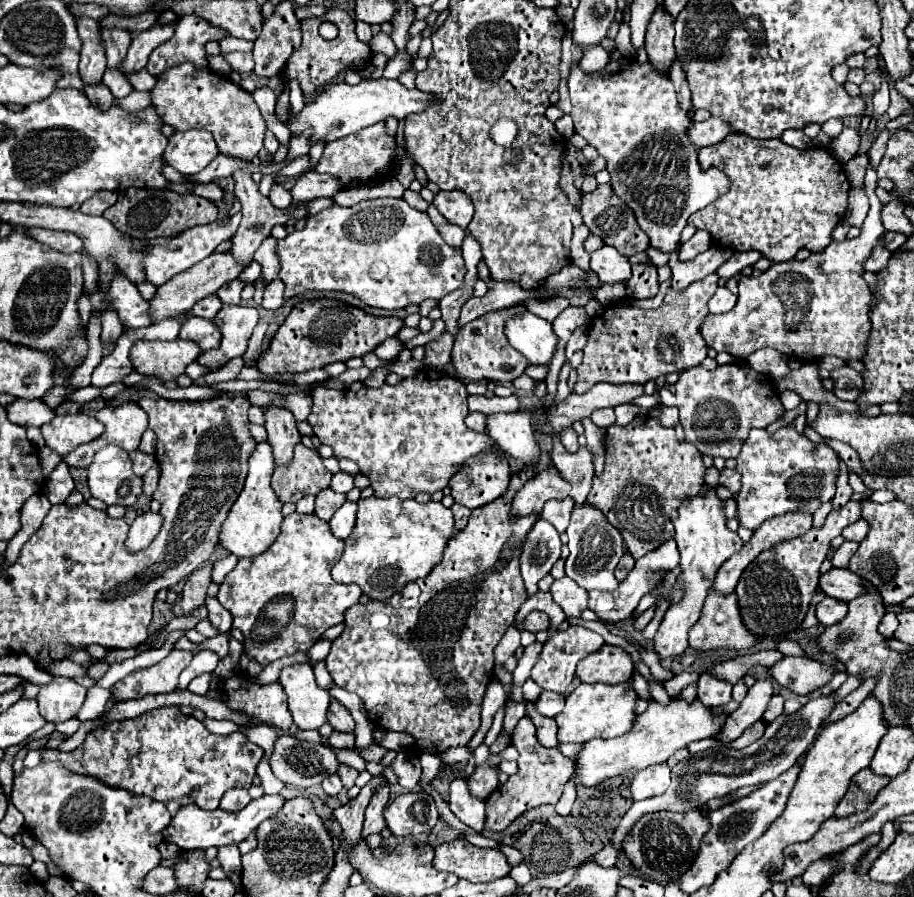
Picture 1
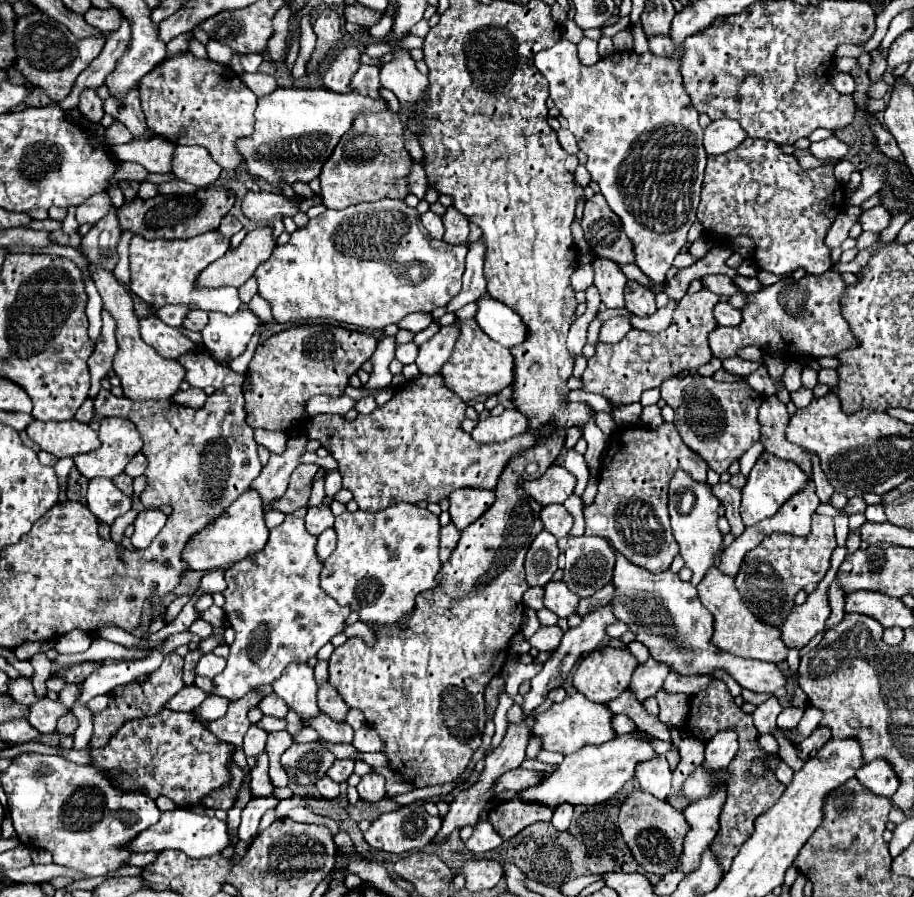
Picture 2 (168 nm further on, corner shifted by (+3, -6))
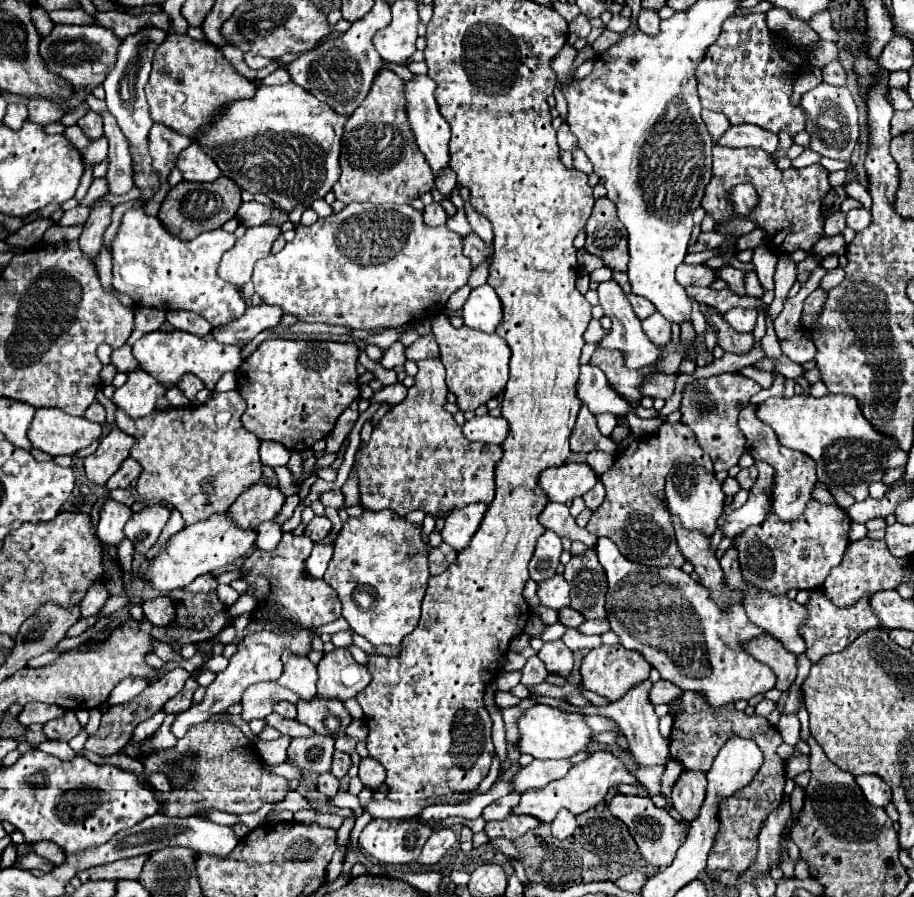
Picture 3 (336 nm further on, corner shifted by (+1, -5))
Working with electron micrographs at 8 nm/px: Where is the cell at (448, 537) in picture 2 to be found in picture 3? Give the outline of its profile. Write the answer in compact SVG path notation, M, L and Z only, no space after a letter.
M442 543L442 545L436 547L436 549L432 549L432 551L430 551L430 557L428 557L430 575L440 575L454 559L456 559L456 551L450 549L446 543Z

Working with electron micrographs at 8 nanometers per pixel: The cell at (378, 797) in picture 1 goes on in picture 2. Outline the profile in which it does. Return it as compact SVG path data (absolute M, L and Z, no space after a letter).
M370 774L370 776L364 776L360 780L360 784L356 786L360 798L364 802L380 802L384 796L386 796L386 790L384 790L384 778L380 774Z

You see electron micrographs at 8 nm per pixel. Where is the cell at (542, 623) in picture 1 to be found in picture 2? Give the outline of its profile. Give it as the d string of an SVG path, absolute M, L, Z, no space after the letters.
M540 626L536 630L536 634L528 640L532 648L536 648L538 652L548 652L548 650L556 650L560 640L562 640L562 630L558 626Z

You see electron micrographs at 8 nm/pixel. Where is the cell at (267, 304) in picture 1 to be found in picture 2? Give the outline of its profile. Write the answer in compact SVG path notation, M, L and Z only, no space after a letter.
M256 294L252 300L250 300L250 310L262 320L262 322L272 322L274 318L272 318L272 314L270 314L270 306L268 306L268 302L264 302L264 298L260 296L260 294Z

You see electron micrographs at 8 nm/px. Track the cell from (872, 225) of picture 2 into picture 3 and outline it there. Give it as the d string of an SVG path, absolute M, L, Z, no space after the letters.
M860 207L860 209L852 209L852 211L848 211L846 213L846 225L850 227L850 229L854 229L856 233L858 231L862 231L862 229L866 229L868 225L870 225L870 211L866 211L864 207Z

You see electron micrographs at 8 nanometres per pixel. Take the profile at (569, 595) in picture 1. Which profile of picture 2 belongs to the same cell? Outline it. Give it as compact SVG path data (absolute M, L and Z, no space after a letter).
M548 582L544 586L544 606L560 618L572 616L578 610L578 602L580 598L564 582Z

